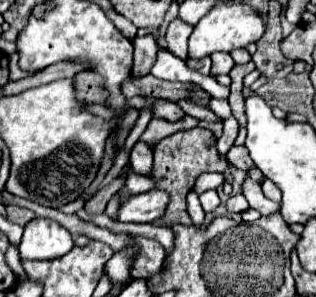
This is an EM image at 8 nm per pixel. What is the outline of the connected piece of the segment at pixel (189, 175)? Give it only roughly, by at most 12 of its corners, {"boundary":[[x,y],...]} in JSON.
{"boundary":[[208,129],[154,145],[156,189],[170,195],[154,225],[192,225],[186,195],[206,171],[224,173]]}

